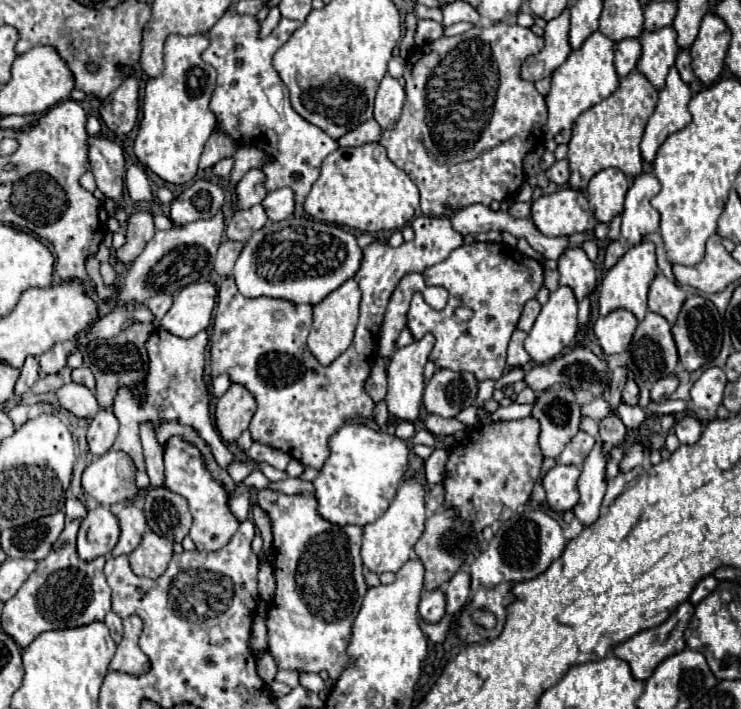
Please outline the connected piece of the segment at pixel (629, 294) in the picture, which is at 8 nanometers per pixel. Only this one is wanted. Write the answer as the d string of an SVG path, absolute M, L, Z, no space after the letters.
M639 242L619 258L619 262L603 276L599 286L599 308L601 316L607 316L615 308L625 308L637 316L637 320L643 320L647 312L647 290L651 280L657 274L657 262L655 262L655 246L653 242Z

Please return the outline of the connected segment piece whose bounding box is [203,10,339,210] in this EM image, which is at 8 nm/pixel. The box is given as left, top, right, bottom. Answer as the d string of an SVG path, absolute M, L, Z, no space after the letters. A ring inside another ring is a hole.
M227 10L221 20L207 32L211 44L203 58L217 70L217 88L211 98L211 110L217 116L217 126L225 130L237 144L257 146L269 156L269 164L263 166L267 176L267 190L293 188L297 210L301 210L311 186L319 178L321 162L339 148L337 140L329 138L321 128L303 120L289 102L289 90L281 82L273 68L273 54L289 40L289 36L301 26L301 22L291 18L281 18L275 30L267 38L259 38L259 24L253 16L235 16ZM279 84L285 92L285 106L279 114L267 100L265 90Z

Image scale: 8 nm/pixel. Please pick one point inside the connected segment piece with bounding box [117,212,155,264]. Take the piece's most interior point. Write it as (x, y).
(140, 228)

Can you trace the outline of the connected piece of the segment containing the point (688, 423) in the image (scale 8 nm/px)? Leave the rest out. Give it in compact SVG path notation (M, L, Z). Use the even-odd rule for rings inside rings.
M685 414L685 416L677 418L673 430L675 430L675 436L679 438L681 444L695 444L701 436L701 422L695 416Z

